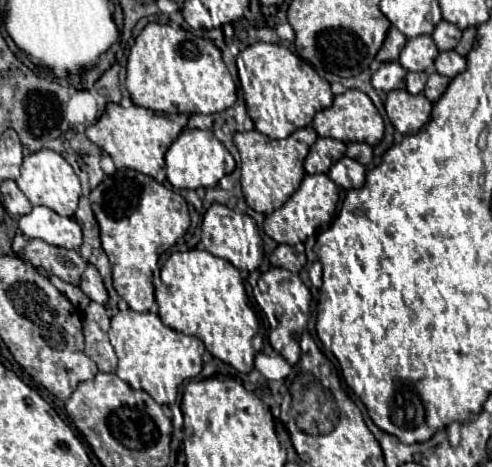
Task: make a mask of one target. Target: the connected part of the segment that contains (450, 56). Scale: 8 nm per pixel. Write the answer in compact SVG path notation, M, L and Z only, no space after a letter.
M454 50L450 52L440 52L436 62L436 72L446 76L446 78L454 78L456 74L460 74L462 70L466 70L466 58L462 58L460 54L456 54Z

